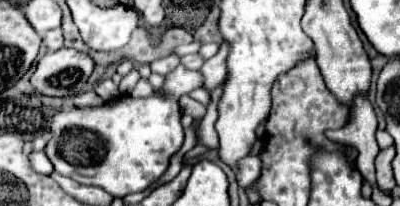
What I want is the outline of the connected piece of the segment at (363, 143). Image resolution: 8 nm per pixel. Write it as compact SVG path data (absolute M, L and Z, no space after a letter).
M357 94L351 102L349 122L339 130L325 132L329 140L345 142L345 144L357 148L357 152L359 152L357 168L373 188L377 186L373 160L379 152L379 146L375 142L375 130L377 130L377 118L375 118L373 106L369 104L367 96Z

